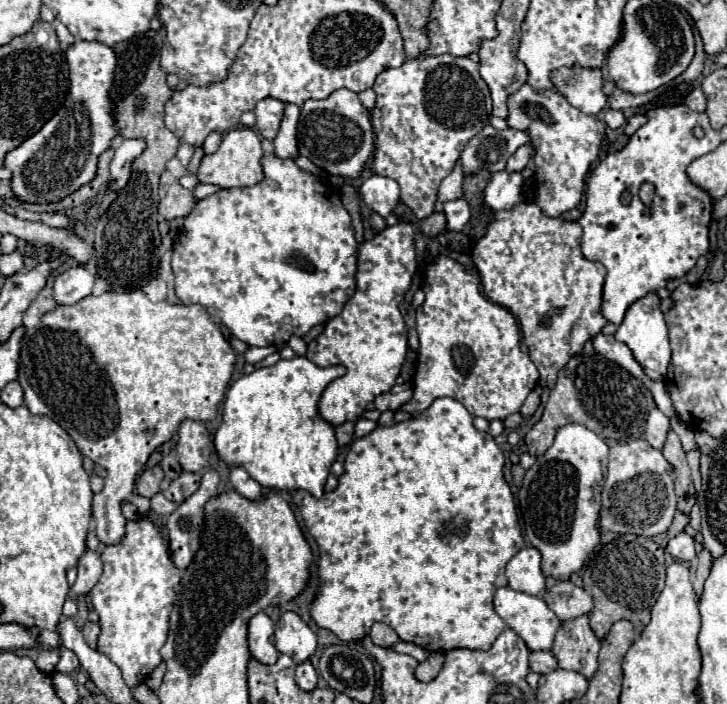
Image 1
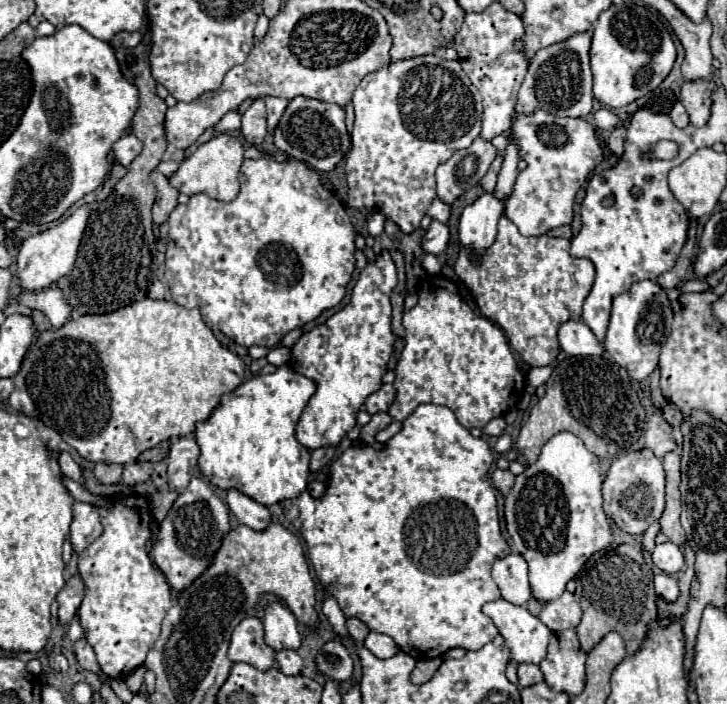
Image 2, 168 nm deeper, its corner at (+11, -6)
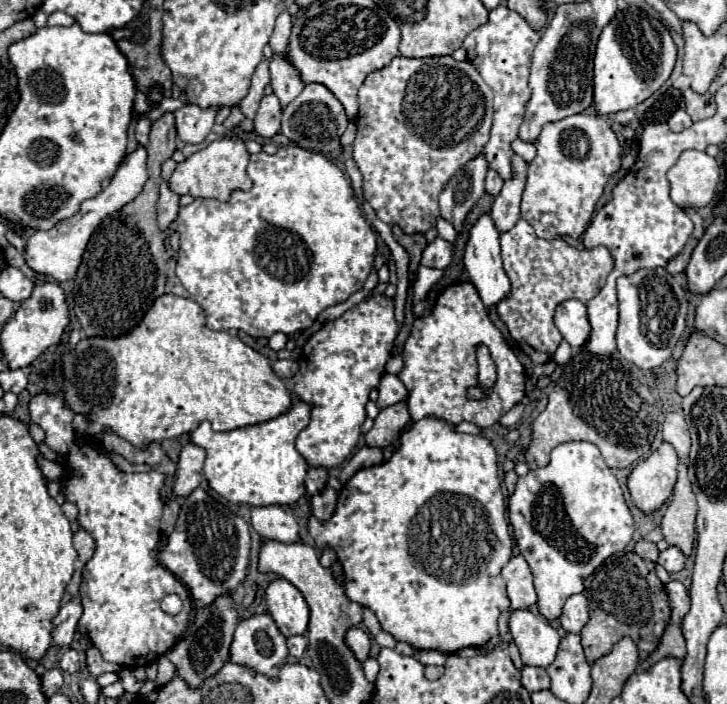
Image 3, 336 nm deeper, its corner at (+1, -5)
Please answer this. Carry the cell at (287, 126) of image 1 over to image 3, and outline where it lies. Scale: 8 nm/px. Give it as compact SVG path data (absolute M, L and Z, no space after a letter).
M269 45L263 50L265 57L271 59L271 87L273 93L279 97L281 107L285 109L301 91L303 81L299 81L299 73L295 73L295 67L285 59L285 55L273 55Z

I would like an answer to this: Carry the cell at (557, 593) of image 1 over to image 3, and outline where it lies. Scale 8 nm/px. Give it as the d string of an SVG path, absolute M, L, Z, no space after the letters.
M583 593L571 595L563 607L563 613L559 617L561 627L569 633L581 633L585 623L589 621L589 607L587 607L587 597Z

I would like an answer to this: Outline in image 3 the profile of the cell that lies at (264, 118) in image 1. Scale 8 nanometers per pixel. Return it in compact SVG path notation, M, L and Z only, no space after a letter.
M265 95L253 119L253 131L261 139L273 139L279 133L279 121L281 121L279 99L275 95Z

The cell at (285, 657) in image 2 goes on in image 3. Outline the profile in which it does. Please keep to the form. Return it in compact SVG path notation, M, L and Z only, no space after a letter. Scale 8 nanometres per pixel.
M295 635L295 637L287 637L287 647L289 647L289 655L295 659L303 657L303 651L307 647L307 637L305 635Z

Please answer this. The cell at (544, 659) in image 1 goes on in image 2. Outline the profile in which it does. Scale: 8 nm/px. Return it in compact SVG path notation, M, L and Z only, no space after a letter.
M519 664L517 678L519 678L519 686L533 686L543 680L543 674L541 674L539 666L535 666L535 664Z

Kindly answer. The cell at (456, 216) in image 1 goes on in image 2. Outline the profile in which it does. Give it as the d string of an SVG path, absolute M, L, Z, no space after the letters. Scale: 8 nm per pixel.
M433 220L429 230L425 232L425 238L423 238L423 252L433 254L433 256L441 256L447 248L447 240L449 240L447 224Z

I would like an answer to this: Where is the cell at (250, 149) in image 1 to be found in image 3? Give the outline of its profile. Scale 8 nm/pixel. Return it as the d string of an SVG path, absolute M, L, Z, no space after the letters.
M223 137L213 141L209 147L193 153L183 163L177 165L173 171L169 185L177 195L193 195L193 197L215 197L219 201L229 201L233 191L249 191L251 179L247 177L245 169L249 163L249 153L243 141Z

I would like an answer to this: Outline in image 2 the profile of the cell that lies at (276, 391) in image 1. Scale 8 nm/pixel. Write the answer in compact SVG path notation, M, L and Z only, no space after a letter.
M279 366L277 372L267 376L255 376L239 386L235 392L225 394L221 406L211 414L207 422L199 422L195 428L195 440L201 448L199 470L209 482L221 490L239 490L263 506L297 498L307 488L309 456L311 452L295 440L295 424L315 392L315 382L297 374L289 366Z

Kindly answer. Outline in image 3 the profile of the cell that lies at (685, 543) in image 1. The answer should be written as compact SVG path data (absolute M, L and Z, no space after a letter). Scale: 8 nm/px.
M679 547L665 549L663 553L659 553L659 559L657 559L657 565L663 565L667 569L667 573L681 571L685 567L685 563L687 563L687 557Z

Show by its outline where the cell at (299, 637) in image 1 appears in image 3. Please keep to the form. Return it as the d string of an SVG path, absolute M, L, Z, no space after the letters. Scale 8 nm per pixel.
M275 579L267 587L267 607L277 629L285 637L305 635L309 625L309 607L299 589L295 589L289 581Z

